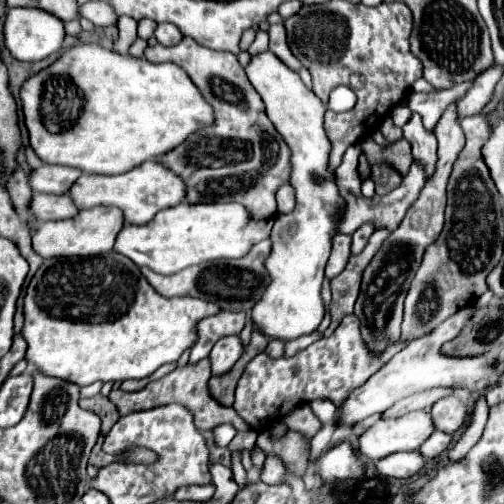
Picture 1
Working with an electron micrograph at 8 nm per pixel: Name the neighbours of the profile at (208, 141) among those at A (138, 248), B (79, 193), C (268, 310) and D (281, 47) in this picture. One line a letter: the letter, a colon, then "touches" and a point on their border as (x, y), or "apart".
A: touches (230, 202)
B: touches (175, 175)
C: touches (271, 122)
D: apart

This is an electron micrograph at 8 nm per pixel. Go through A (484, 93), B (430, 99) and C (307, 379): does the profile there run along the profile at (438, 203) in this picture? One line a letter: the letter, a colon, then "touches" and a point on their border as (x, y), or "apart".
A: touches (457, 110)
B: touches (441, 114)
C: touches (362, 335)

